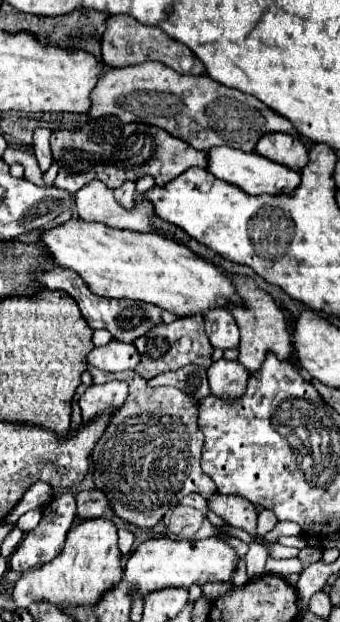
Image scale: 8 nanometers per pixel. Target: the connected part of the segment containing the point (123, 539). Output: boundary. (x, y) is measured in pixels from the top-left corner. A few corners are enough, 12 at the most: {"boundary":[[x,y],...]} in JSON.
{"boundary":[[119,528],[119,550],[129,554],[133,546],[133,532]]}

